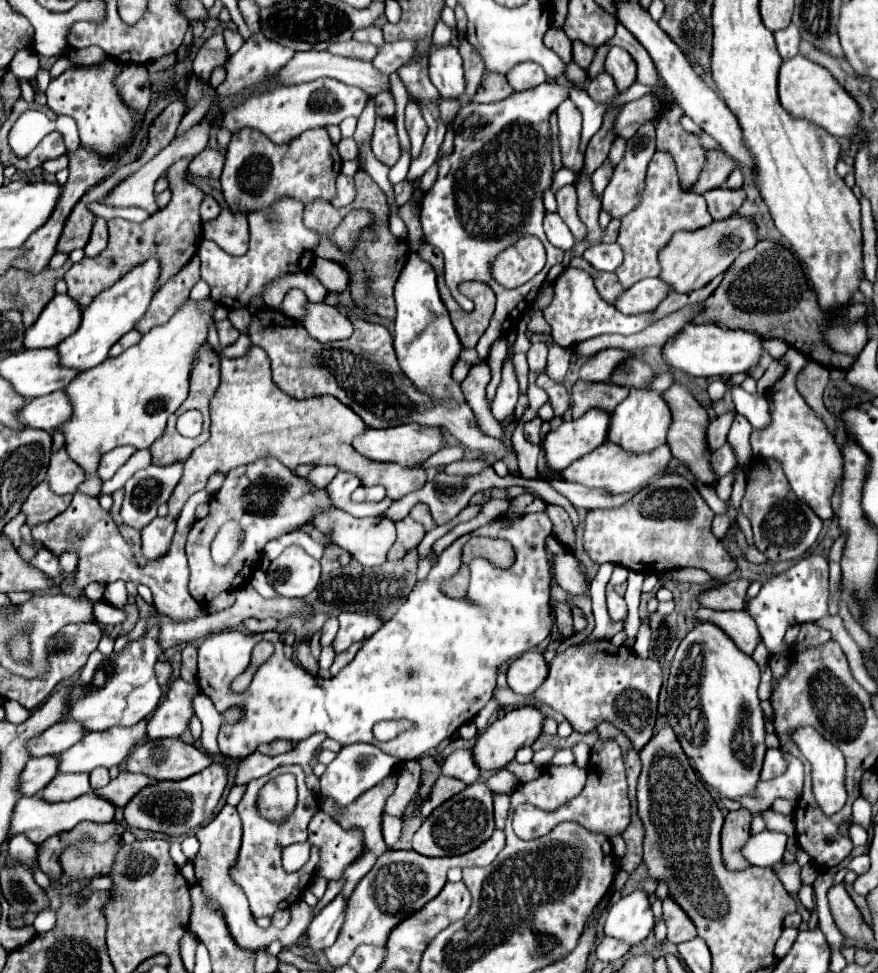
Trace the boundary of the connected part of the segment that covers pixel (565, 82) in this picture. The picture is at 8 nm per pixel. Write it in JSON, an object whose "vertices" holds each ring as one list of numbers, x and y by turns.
{"vertices":[[565,77,556,78,557,82,565,87,570,88,569,99,579,107,581,115,583,115,583,131,581,131,581,153,585,153,591,137,599,131,601,123,603,123,603,115,607,111,605,105,595,103,585,91,578,91,571,88,570,81]]}

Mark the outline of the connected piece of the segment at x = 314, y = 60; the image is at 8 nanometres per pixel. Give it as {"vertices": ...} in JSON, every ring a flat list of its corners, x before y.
{"vertices":[[305,51,305,53,297,53,285,65,285,69,281,73,277,73,275,83,281,83,281,85,297,85,297,83,307,83,307,81,319,79,319,77,331,77,331,79,337,79,341,83,359,87,359,89,363,89,371,97,375,97,381,91,389,91,389,79,387,77,381,77,381,73,377,73,371,63,357,61,357,59,351,59,351,57,331,55,329,51]]}

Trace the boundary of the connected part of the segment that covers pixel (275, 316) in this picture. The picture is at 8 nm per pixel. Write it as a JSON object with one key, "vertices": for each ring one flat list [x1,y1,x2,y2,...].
{"vertices":[[341,305,339,309,353,323,353,335,333,343,315,341,301,323,293,321,277,309,263,307,251,317,247,337,253,345,265,349,271,359,273,381,285,389,285,393,297,399,333,395,343,405,351,407,369,427,397,427,413,421,419,425,445,427,465,449,483,451,491,461,499,461,507,453,499,439,485,437,485,433,473,425,469,405,437,405,427,399,425,393,419,393,419,389,405,377,405,373,401,373,393,351,393,337,385,327,363,321,355,307]]}

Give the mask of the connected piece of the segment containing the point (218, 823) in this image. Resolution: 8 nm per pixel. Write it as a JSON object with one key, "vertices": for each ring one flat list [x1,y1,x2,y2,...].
{"vertices":[[225,805,209,825,205,825,197,831,197,839,201,843,201,849,199,849,199,855,195,861,197,885,203,889,203,893,209,899,213,899,219,905,219,911,223,913,223,919,229,927,233,941,237,941,237,945,241,945,241,949,251,949,251,951,265,949,273,941,279,941,283,947,295,945,299,941,301,933,307,929,309,921,313,919,313,915,309,915,309,911,313,911,313,909,303,899,299,899,291,907,291,923,283,931,277,931,277,929,263,931,261,927,257,927,255,919,249,911,249,903,247,903,243,889,229,877,229,871,237,863,237,855,239,855,239,847,241,847,241,819,237,817,237,809,231,805]]}

